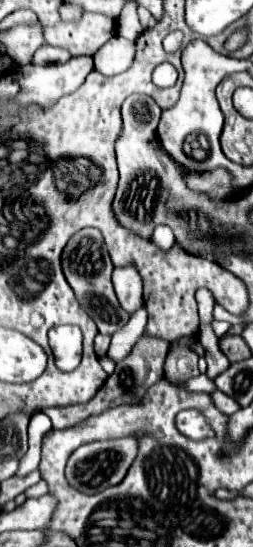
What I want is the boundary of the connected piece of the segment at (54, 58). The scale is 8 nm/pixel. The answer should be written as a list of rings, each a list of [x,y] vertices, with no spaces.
[[[44,44],[32,58],[34,64],[62,64],[62,62],[68,62],[72,58],[72,54],[68,50],[62,50],[62,48],[56,48],[56,46],[50,46],[50,44]]]

